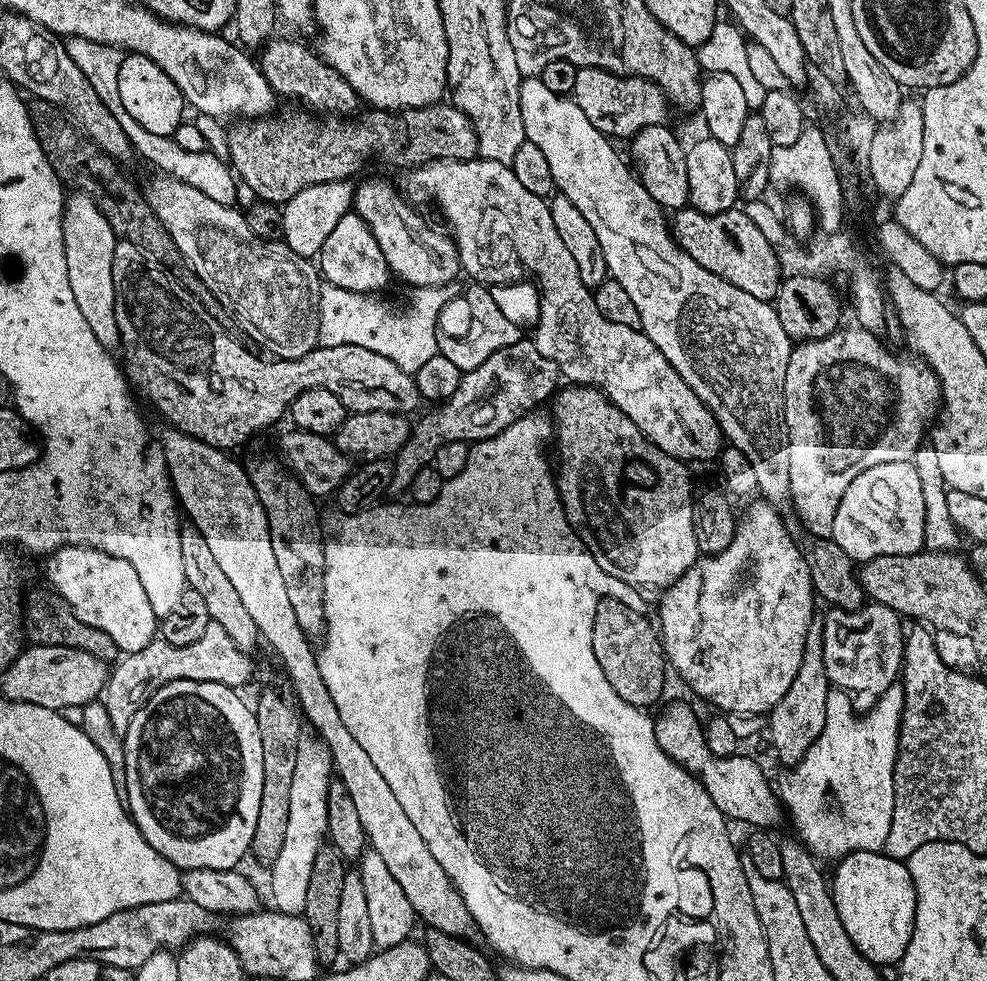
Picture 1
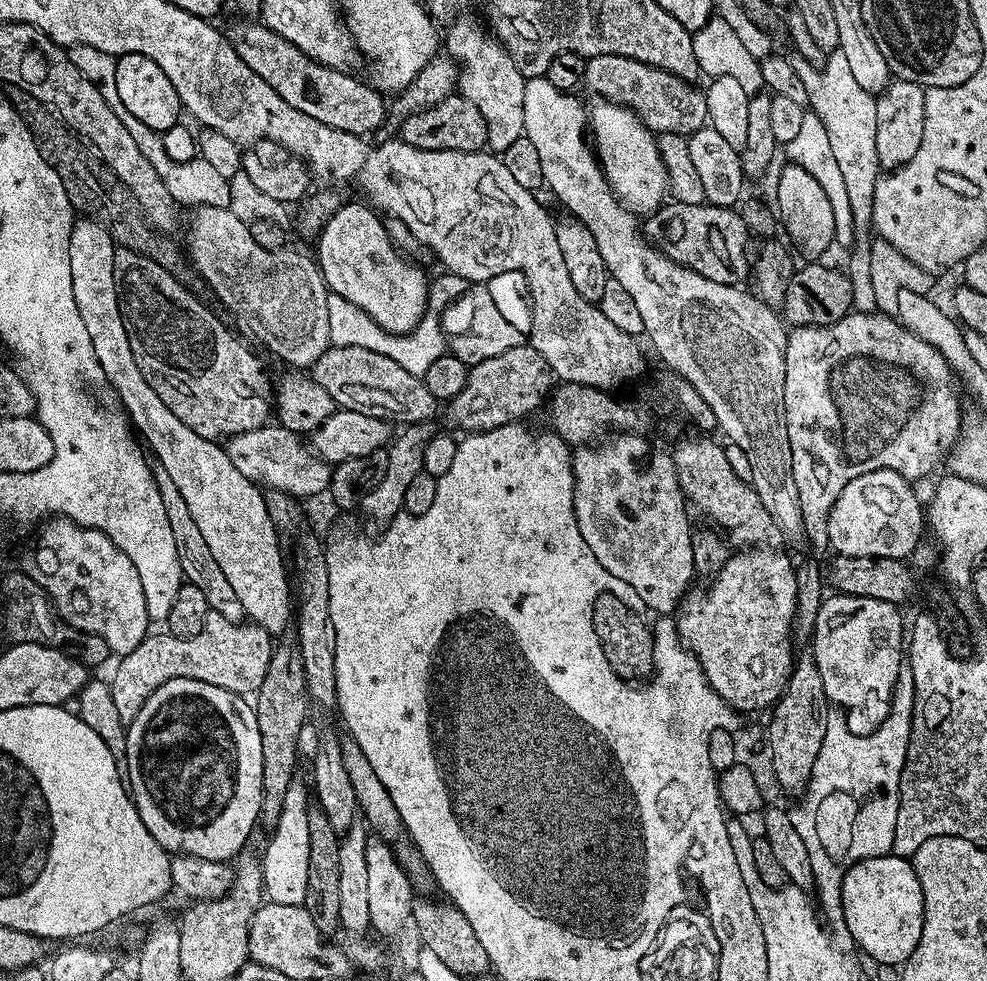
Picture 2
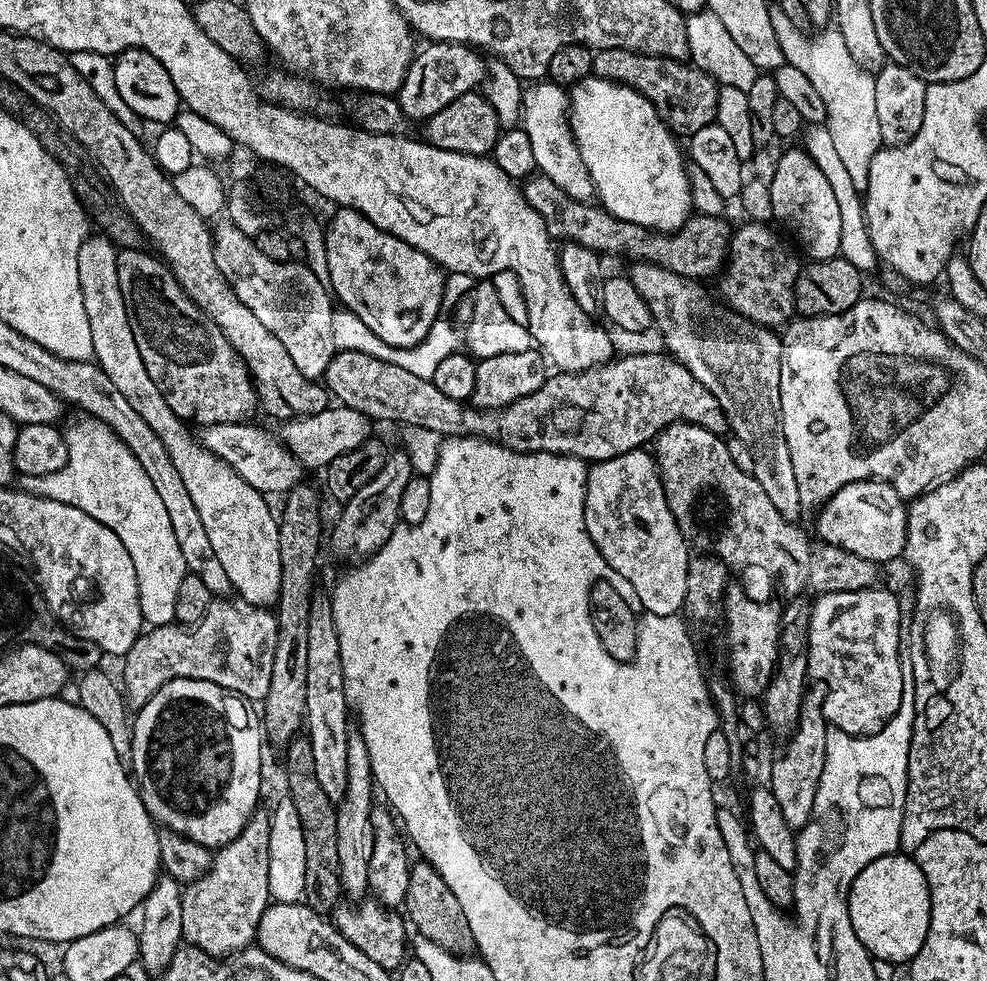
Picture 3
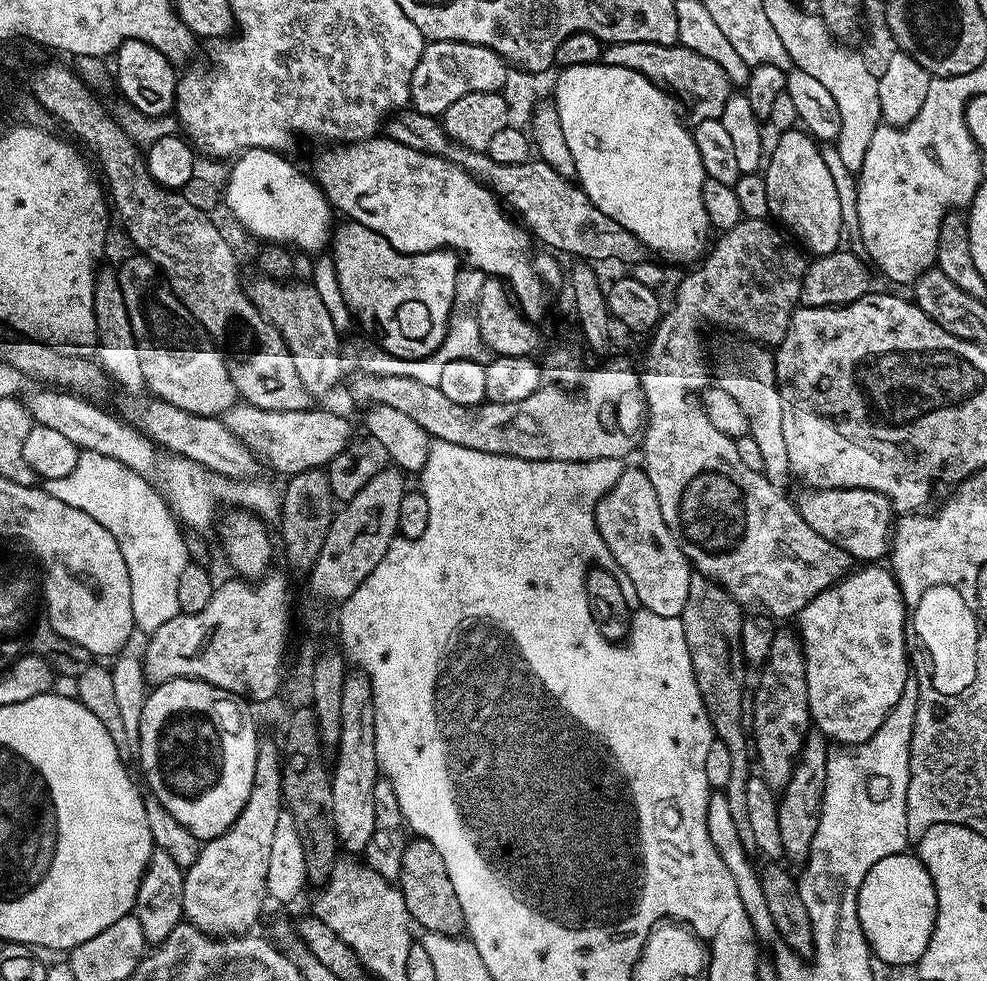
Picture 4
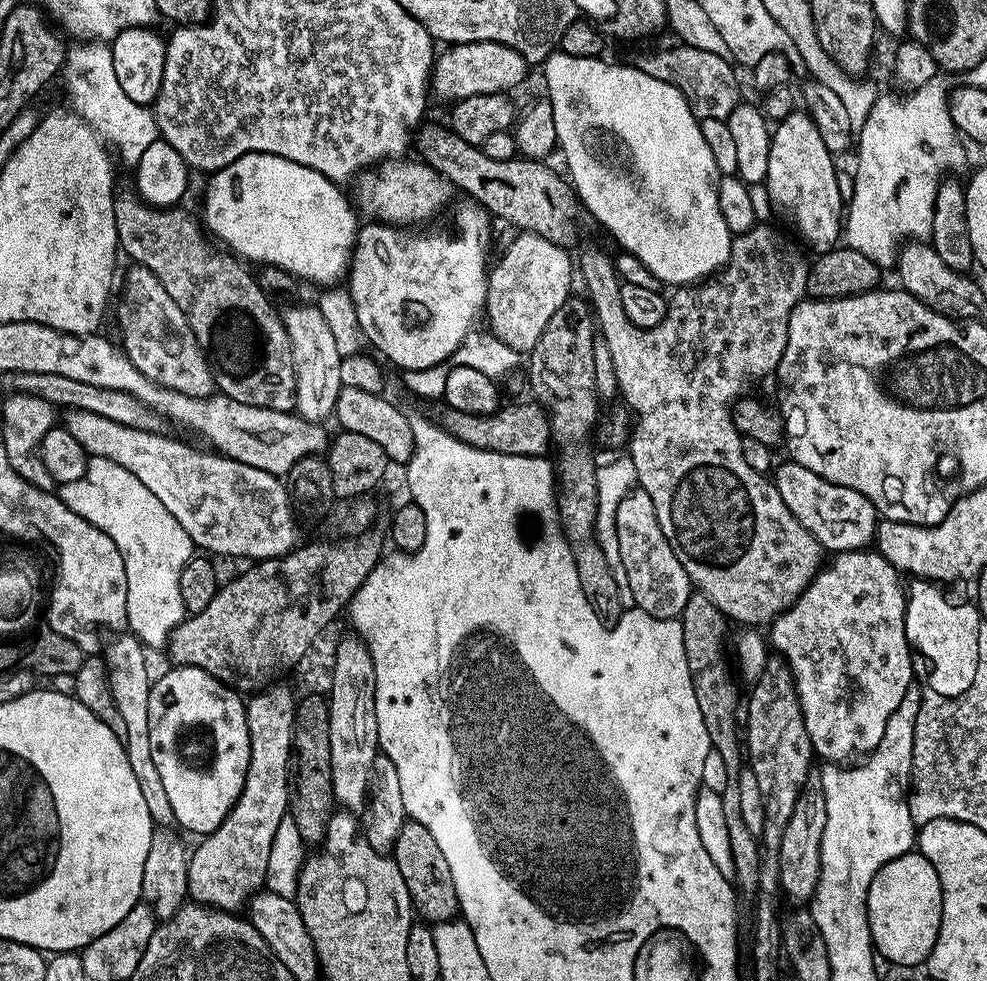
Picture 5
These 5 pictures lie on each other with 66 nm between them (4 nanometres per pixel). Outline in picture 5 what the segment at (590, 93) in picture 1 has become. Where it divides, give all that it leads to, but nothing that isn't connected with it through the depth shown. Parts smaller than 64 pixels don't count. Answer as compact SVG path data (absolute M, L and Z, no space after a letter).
M680 44L676 48L660 48L657 52L644 52L637 60L635 67L640 68L650 78L672 84L684 95L687 111L696 115L697 120L718 118L727 120L730 110L742 102L740 80L736 77L737 69L728 56L710 54L710 50L698 50L689 44Z

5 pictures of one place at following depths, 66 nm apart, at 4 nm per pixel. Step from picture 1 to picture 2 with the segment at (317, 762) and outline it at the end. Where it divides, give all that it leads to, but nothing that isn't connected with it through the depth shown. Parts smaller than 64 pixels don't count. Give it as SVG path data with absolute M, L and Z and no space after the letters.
M294 782L286 790L286 802L282 802L282 814L276 827L271 829L268 840L268 857L263 857L262 867L266 881L266 896L273 904L282 906L303 905L306 898L306 866L310 858L308 841L308 810L310 796L304 793L300 782Z

